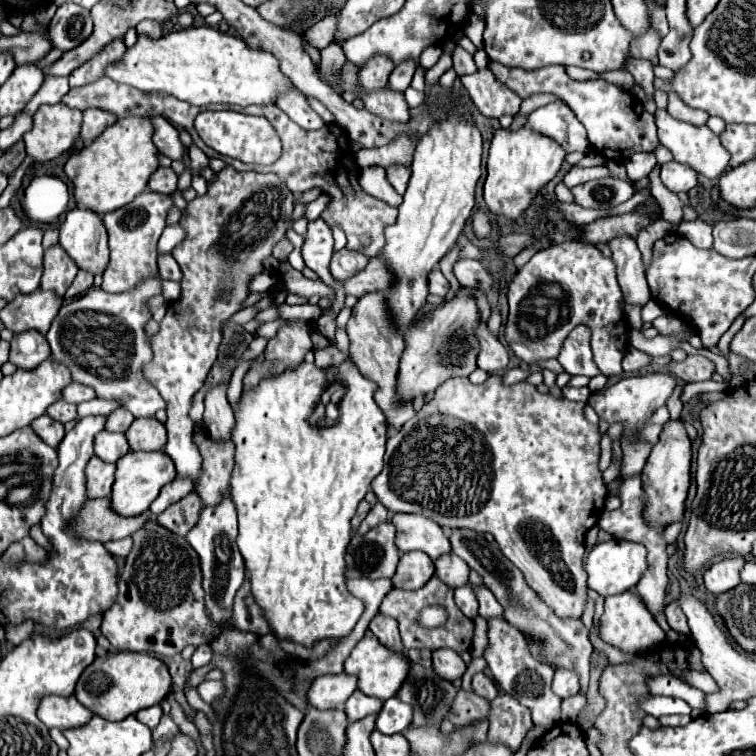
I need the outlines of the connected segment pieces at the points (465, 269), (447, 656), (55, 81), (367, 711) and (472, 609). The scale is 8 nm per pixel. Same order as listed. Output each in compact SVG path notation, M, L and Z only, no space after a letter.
M469 258L457 260L453 264L453 274L461 286L473 286L473 288L479 288L481 292L487 292L493 282L487 268L481 262L469 260Z
M437 650L433 652L433 670L443 678L443 680L457 680L463 676L465 672L465 662L461 660L461 656L453 650Z
M45 78L43 86L39 88L39 92L35 94L35 98L27 104L24 111L33 116L35 110L41 106L41 104L55 104L55 102L61 102L61 98L69 92L69 82L67 78Z
M355 690L353 696L347 700L345 712L347 712L349 722L357 722L357 720L363 720L371 714L379 714L381 708L383 708L383 700L365 696L361 690Z
M467 584L467 586L461 586L461 588L455 588L455 602L457 602L457 606L461 608L461 612L467 618L475 618L477 616L479 602L477 602L477 596L475 596L473 586Z

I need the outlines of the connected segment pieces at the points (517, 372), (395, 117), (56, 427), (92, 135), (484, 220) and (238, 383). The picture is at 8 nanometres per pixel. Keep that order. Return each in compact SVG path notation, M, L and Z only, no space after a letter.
M518 367L510 369L503 374L503 380L505 380L505 384L515 384L519 380L525 380L527 376L529 376L529 372Z
M389 88L377 90L377 94L363 94L361 92L359 98L363 98L363 102L365 102L365 110L369 110L371 114L375 114L383 120L405 124L411 118L409 106L407 106L403 94L397 94Z
M47 414L35 418L35 420L31 422L31 428L33 428L35 434L37 434L45 444L49 444L51 448L57 448L59 442L61 442L61 438L65 436L63 424L51 420Z
M89 108L83 112L83 128L81 128L80 138L85 146L88 146L99 136L103 134L105 128L117 122L117 116L99 108Z
M475 214L473 216L473 230L475 230L477 238L487 238L491 234L491 222L489 222L487 214Z
M249 360L240 363L234 370L232 377L229 381L227 389L227 399L233 410L237 409L237 405L239 403L239 399L243 389L243 378L249 370L249 367L252 362L253 360Z

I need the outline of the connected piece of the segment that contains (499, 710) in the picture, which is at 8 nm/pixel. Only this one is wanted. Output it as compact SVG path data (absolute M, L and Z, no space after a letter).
M501 694L491 702L489 742L509 746L511 752L517 752L529 726L533 726L529 710L525 710L525 706L513 700L511 694Z

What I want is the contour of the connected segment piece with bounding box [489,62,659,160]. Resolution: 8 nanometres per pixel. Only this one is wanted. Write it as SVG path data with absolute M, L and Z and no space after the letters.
M489 62L489 68L493 70L499 82L503 82L509 90L513 90L523 100L539 92L549 92L557 96L561 102L565 102L573 110L573 114L579 118L579 122L585 126L591 146L607 160L619 160L619 158L625 160L629 156L627 154L629 150L655 152L659 146L655 116L647 112L647 122L645 122L645 108L641 100L635 98L629 90L623 90L605 80L593 80L593 82L571 80L563 66L545 66L545 68L527 72L527 70L505 68L497 62Z

